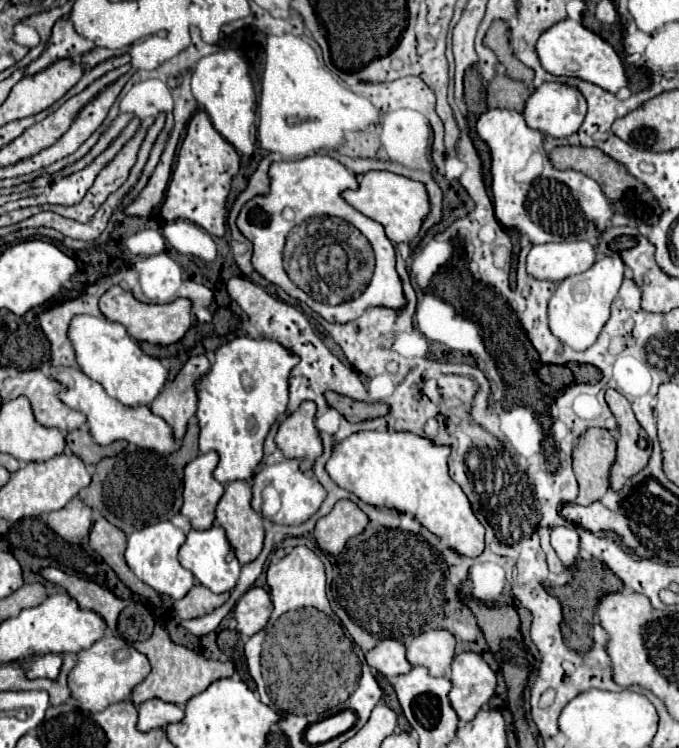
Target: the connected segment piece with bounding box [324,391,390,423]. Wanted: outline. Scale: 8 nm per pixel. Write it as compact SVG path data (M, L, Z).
M326 391L324 397L326 397L330 407L334 407L340 415L344 415L352 423L384 417L388 413L388 409L390 409L386 403L360 403L360 401L354 401L350 397L338 395L334 391Z

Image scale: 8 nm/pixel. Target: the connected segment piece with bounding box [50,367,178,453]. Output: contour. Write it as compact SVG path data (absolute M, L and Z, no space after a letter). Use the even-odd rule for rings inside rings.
M56 367L50 371L50 379L58 381L64 387L58 395L60 401L64 405L68 405L70 409L82 411L86 415L90 435L96 443L110 445L118 439L124 439L140 449L152 449L152 451L160 451L160 453L172 453L178 449L178 443L170 435L172 429L168 427L168 423L164 419L160 419L158 415L152 415L152 411L146 405L140 405L140 407L122 405L118 399L110 397L100 383L86 377L78 367Z

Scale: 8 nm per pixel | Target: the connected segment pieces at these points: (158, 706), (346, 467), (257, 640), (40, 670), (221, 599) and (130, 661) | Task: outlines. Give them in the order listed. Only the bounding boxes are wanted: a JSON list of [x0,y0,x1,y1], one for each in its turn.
[[136,699,184,731],[326,431,484,557],[244,629,279,712],[22,653,62,679],[174,583,228,619],[68,633,150,711]]

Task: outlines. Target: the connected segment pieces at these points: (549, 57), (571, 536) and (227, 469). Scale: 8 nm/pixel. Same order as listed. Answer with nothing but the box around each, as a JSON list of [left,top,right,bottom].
[[536,19,628,93],[550,527,580,565],[196,335,298,485]]

